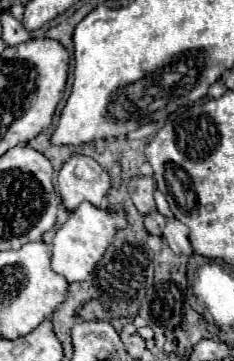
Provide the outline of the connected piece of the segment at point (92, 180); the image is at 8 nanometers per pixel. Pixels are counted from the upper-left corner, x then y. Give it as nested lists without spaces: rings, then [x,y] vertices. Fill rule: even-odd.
[[[72,154],[58,172],[58,190],[66,210],[74,210],[80,202],[102,206],[110,190],[110,176],[94,158]]]

